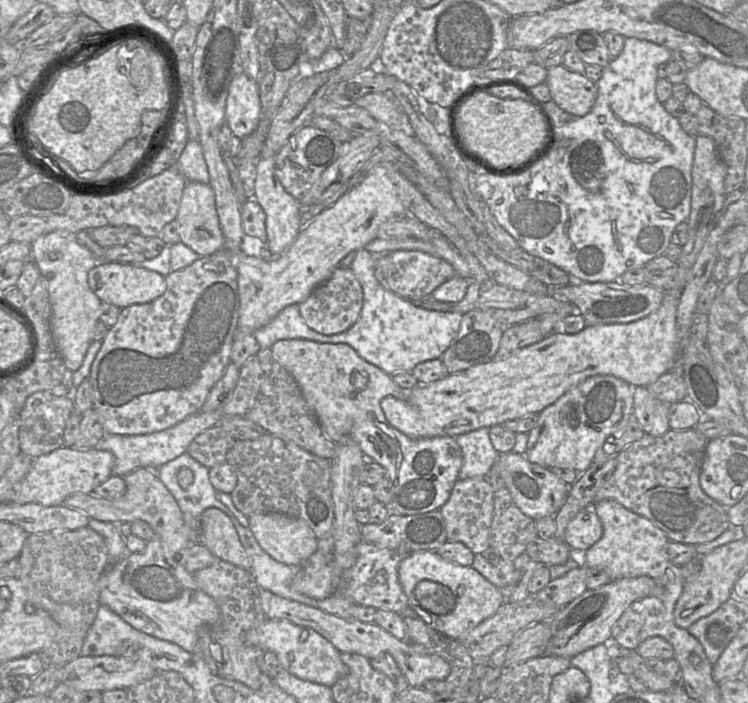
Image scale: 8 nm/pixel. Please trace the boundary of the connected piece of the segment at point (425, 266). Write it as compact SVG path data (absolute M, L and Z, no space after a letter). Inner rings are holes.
M396 250L384 253L379 257L375 257L375 269L376 266L381 268L383 276L387 281L388 289L398 296L408 300L431 295L437 287L456 276L455 269L450 263L416 250Z

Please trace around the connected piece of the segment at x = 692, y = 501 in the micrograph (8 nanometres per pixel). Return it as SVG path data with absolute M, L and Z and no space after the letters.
M696 427L669 430L660 436L645 434L618 454L615 470L596 493L594 503L615 500L649 519L672 542L696 546L715 540L731 525L727 508L709 497L700 486L708 441Z

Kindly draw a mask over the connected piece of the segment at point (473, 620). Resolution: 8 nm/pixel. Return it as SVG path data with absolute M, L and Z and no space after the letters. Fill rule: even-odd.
M422 550L403 556L398 576L409 606L417 616L437 632L455 640L493 616L505 603L501 590L472 566L451 563L436 551Z

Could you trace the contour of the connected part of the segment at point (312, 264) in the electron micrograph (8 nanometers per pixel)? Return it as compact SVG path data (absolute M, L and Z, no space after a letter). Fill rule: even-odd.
M377 165L364 175L358 185L304 225L291 245L280 255L275 255L273 260L265 261L240 252L236 256L239 329L254 332L266 326L285 307L304 301L331 277L344 257L378 238L382 223L407 214L385 166Z

